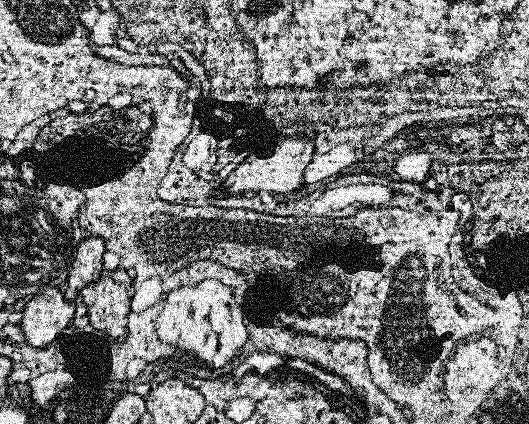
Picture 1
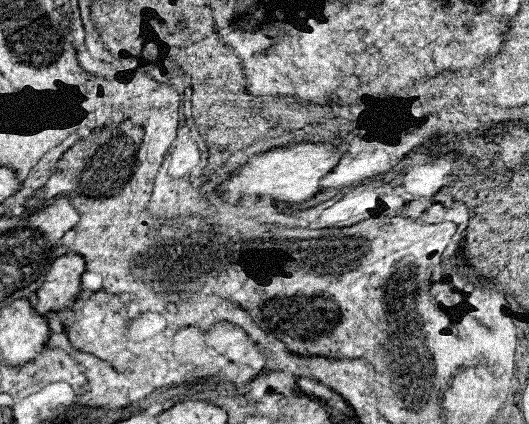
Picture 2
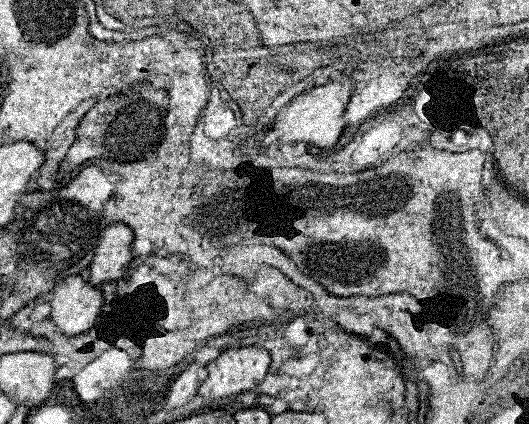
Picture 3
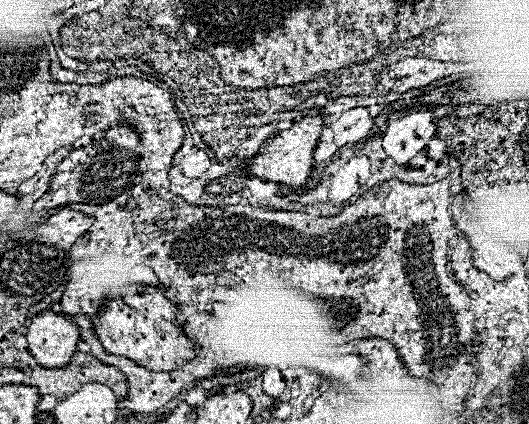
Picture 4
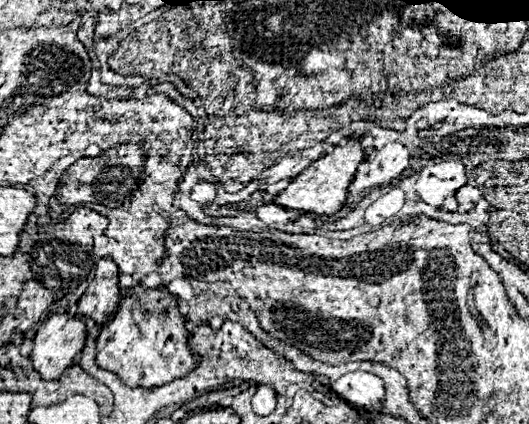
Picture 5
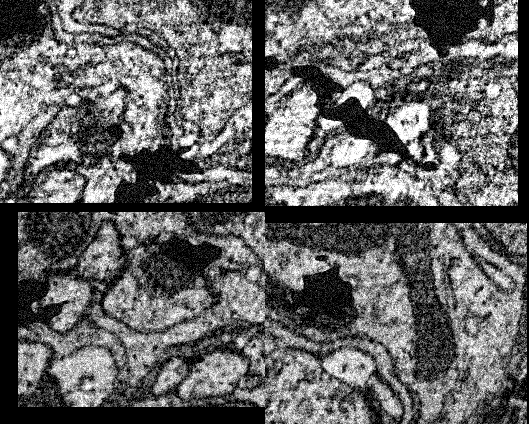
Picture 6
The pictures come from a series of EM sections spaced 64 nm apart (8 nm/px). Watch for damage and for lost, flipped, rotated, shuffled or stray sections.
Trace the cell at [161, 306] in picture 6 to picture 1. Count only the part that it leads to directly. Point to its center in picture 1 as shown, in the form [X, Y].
[110, 302]

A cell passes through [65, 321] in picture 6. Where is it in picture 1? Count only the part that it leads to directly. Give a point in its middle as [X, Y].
[48, 316]

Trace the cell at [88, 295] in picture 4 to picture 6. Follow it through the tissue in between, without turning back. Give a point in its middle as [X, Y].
[104, 259]

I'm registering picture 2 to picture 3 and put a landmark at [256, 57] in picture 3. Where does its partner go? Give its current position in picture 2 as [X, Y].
[236, 101]

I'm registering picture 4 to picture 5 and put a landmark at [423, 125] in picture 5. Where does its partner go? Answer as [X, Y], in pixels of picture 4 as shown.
[387, 80]

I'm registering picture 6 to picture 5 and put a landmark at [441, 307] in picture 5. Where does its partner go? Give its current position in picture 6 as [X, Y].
[416, 282]

